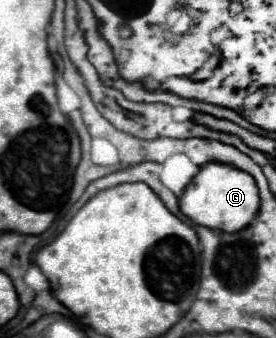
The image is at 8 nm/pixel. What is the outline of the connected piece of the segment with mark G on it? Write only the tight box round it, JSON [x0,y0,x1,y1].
[178,162,260,232]

